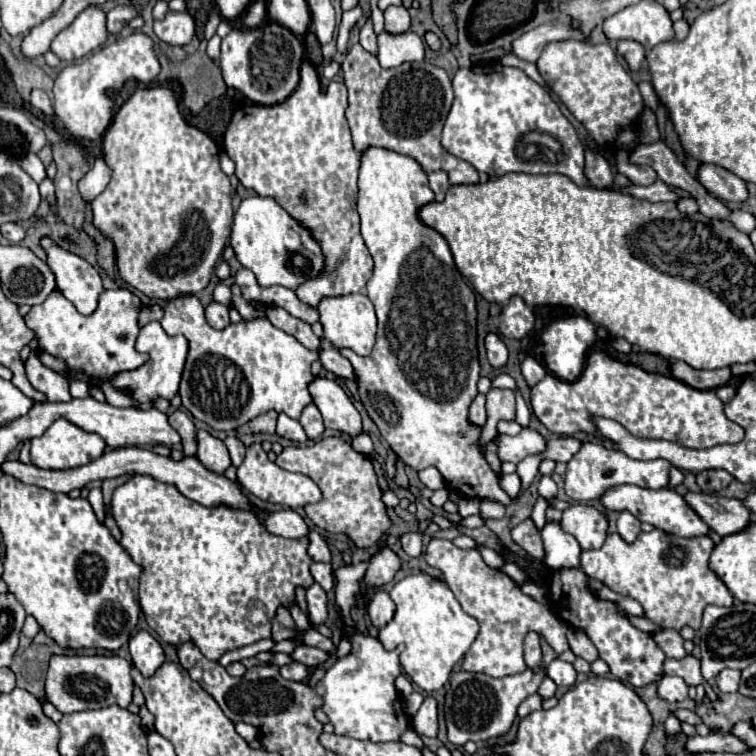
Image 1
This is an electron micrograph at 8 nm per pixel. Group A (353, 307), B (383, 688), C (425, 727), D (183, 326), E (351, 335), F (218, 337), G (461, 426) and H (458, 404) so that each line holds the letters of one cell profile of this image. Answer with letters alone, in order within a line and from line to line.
A E
B
C
D F
G H

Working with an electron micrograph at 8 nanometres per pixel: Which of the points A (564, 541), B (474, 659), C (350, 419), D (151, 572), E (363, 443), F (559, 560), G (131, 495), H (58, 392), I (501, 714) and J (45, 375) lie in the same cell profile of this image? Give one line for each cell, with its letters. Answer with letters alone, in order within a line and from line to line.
A F
B
C
D G
E
H J
I

